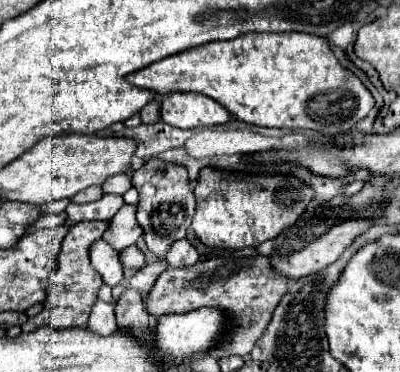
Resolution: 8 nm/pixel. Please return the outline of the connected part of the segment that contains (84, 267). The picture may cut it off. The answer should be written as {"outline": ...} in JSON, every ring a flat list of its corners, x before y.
{"outline":[[82,220,76,226,68,230,68,236,64,238,64,248,60,250,60,262,54,278,50,280,50,286,46,290,44,310,32,318,28,318,22,324,22,332,34,332,40,326,54,326,54,328,80,328,88,322,90,310,94,302,98,300,98,292,104,286,104,280,98,276,98,272,90,266,88,248,94,240,102,238,104,230,108,228,110,220]]}

